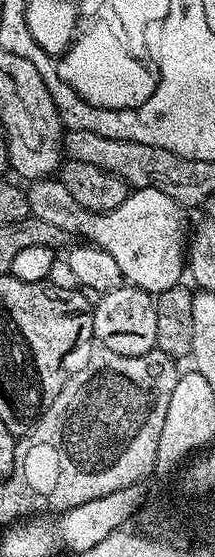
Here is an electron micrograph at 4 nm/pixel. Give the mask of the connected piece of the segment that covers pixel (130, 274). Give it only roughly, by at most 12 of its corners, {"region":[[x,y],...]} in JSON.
{"region":[[58,178],[32,217],[109,252],[153,296],[185,274],[187,212],[138,187],[93,213]]}

